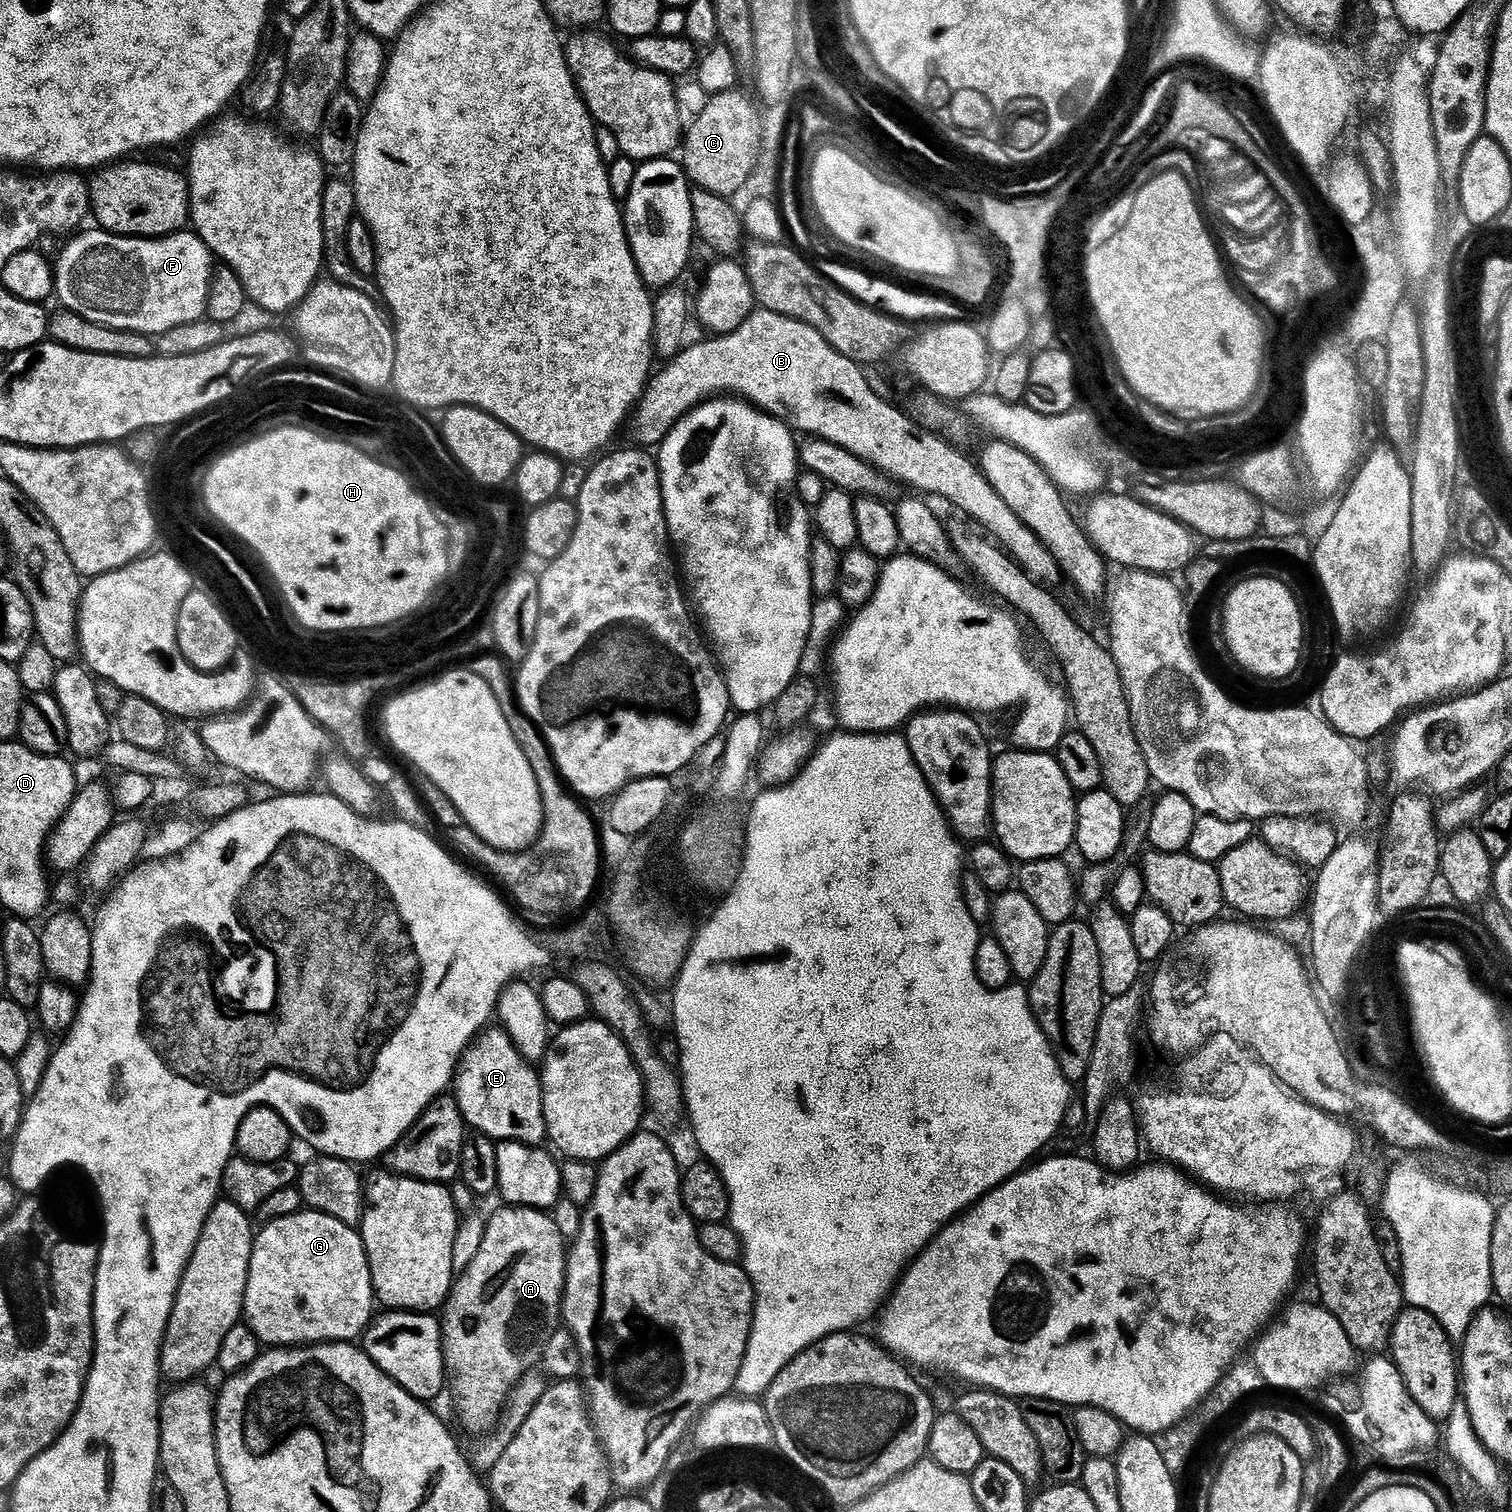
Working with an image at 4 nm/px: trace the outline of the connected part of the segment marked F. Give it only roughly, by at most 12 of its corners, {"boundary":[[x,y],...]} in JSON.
{"boundary":[[81,231],[54,296],[153,338],[205,319],[214,257],[195,231]]}

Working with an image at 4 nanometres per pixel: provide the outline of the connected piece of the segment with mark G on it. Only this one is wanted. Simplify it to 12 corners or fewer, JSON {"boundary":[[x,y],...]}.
{"boundary":[[311,1210],[252,1241],[261,1345],[359,1341],[374,1319],[359,1231]]}

